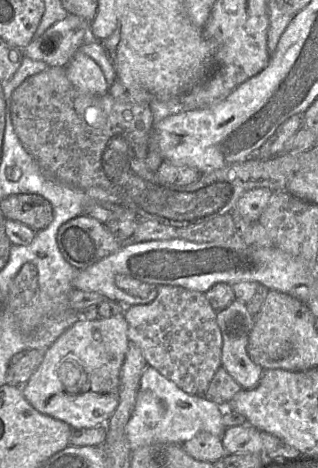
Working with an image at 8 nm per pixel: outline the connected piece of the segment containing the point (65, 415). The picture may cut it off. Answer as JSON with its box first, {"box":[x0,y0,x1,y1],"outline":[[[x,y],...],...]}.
{"box":[22,313,128,429],"outline":[[[123,313],[90,321],[79,319],[44,352],[41,365],[22,386],[23,394],[36,410],[66,422],[72,429],[106,426],[119,404],[120,371],[128,347],[128,323]]]}

